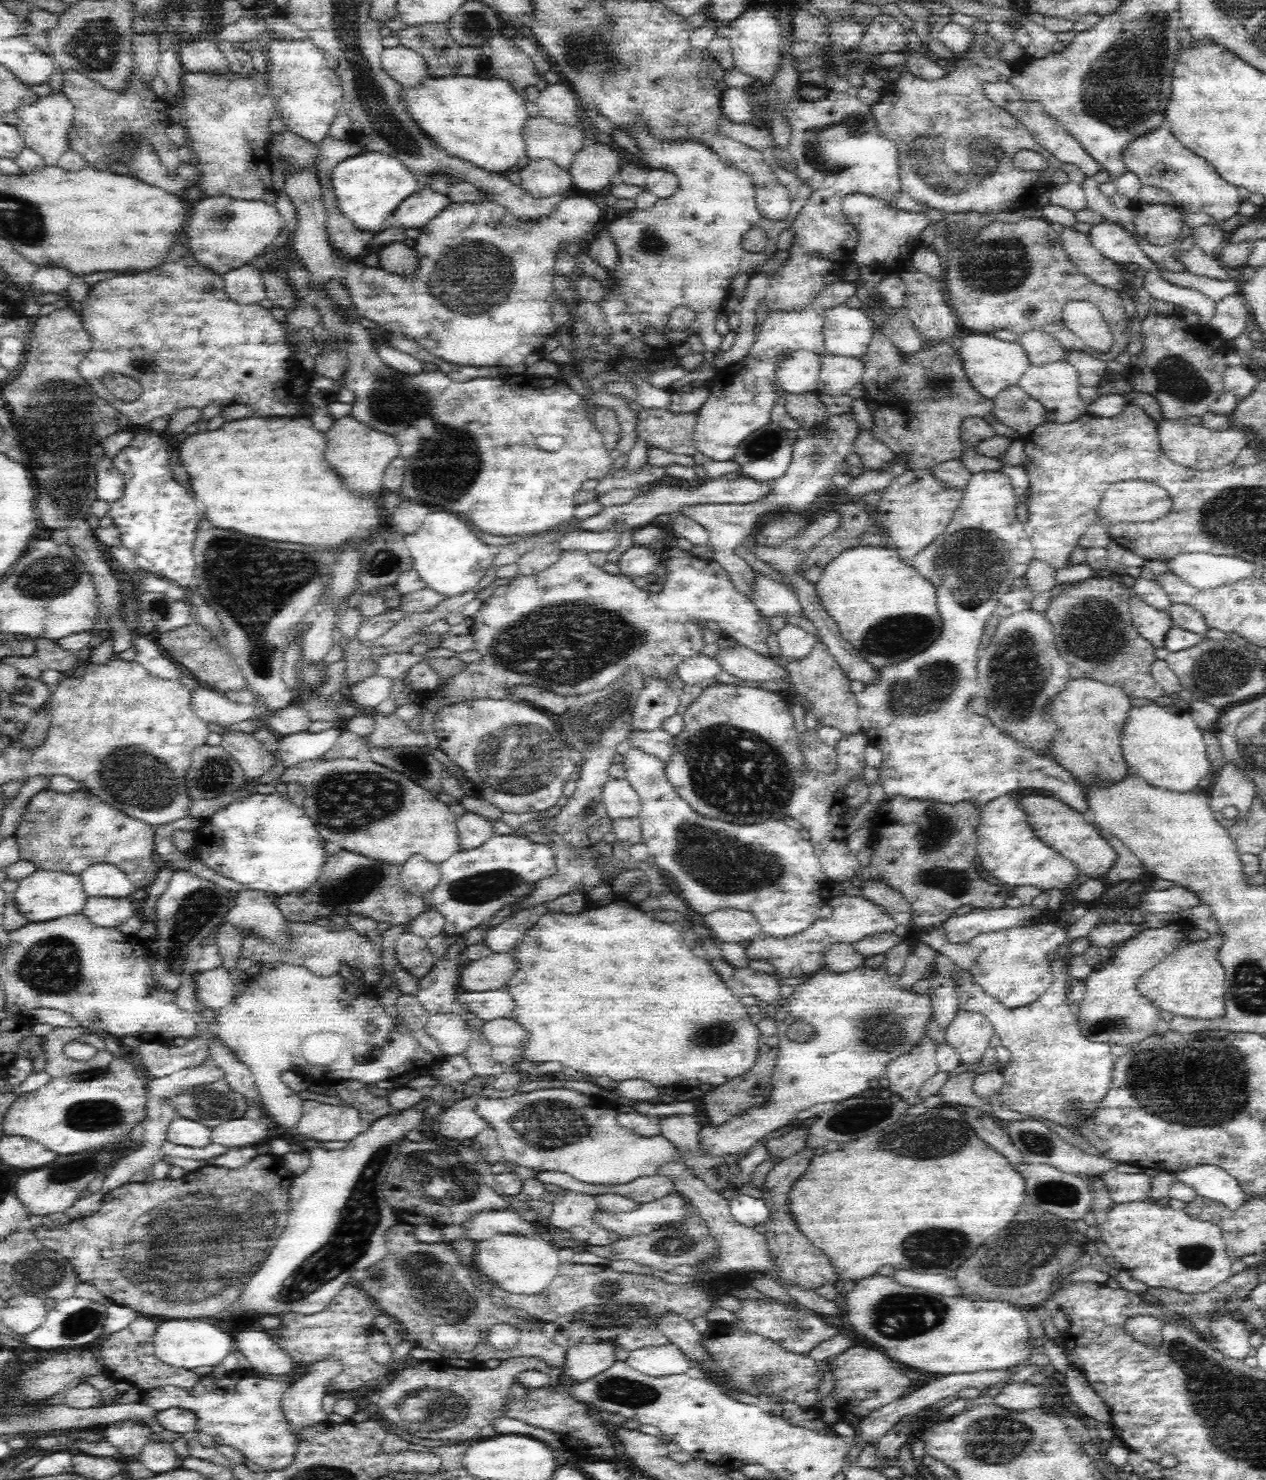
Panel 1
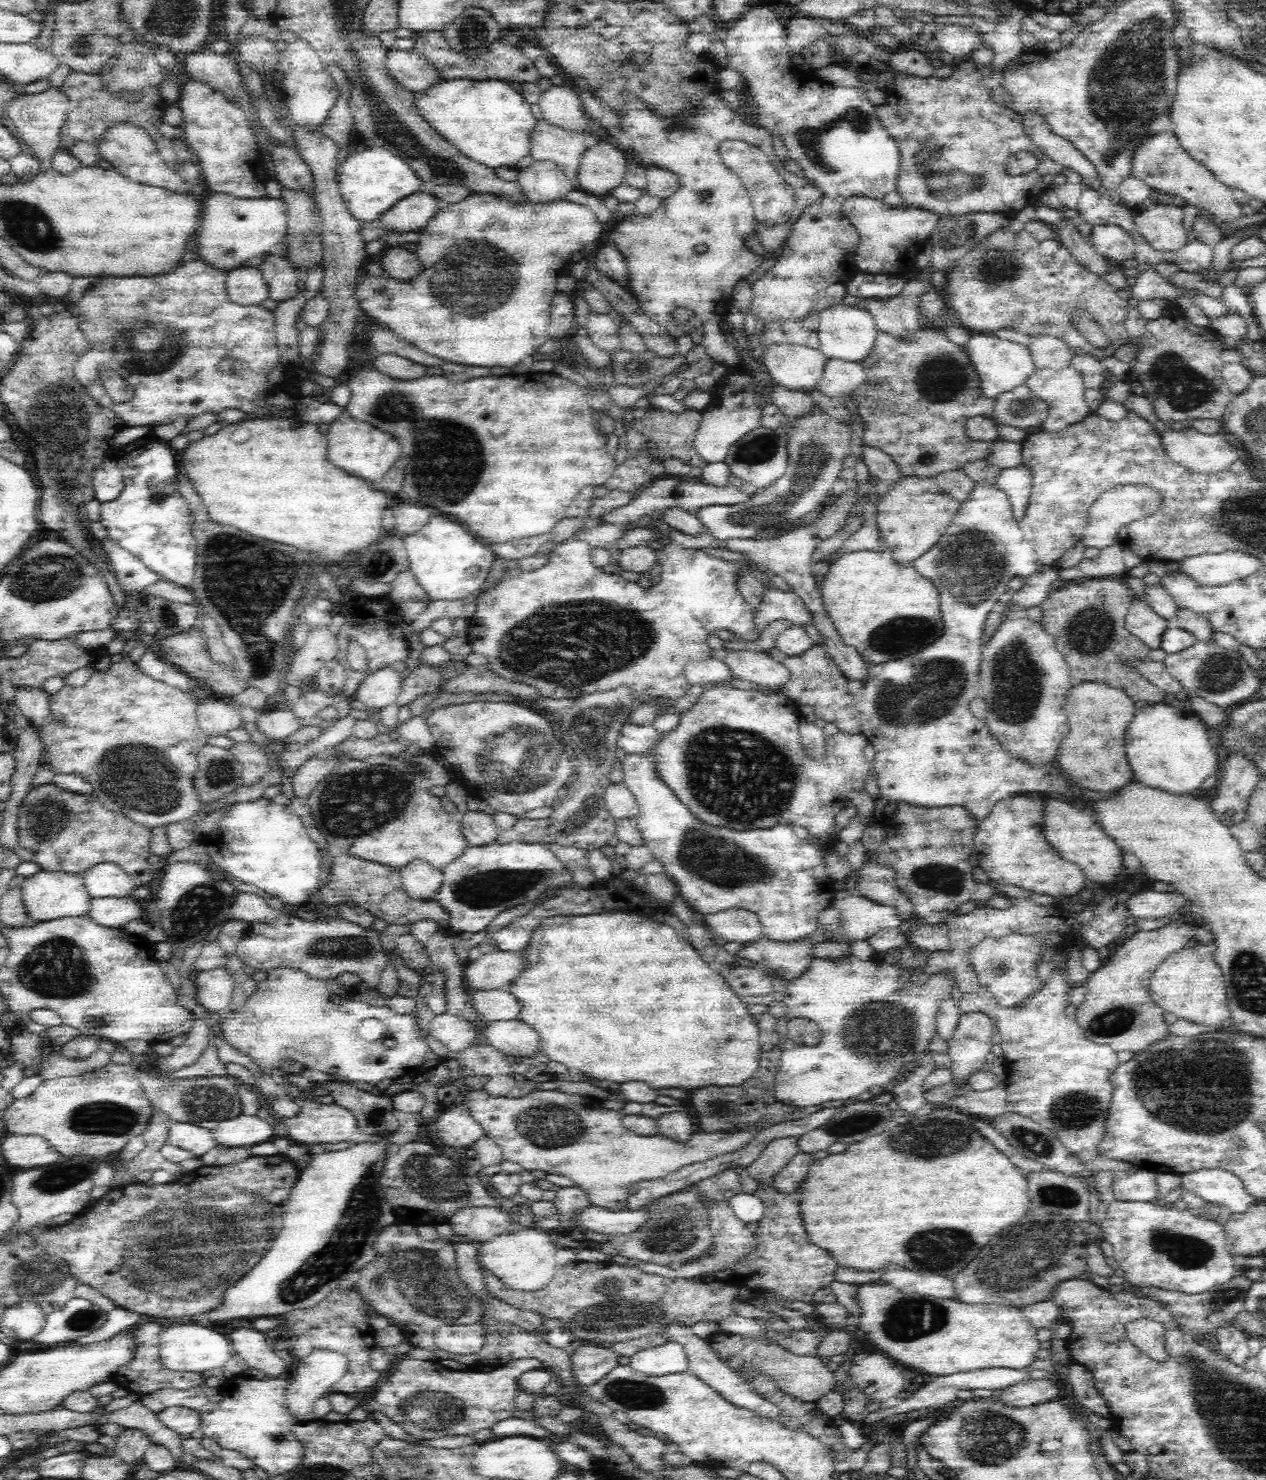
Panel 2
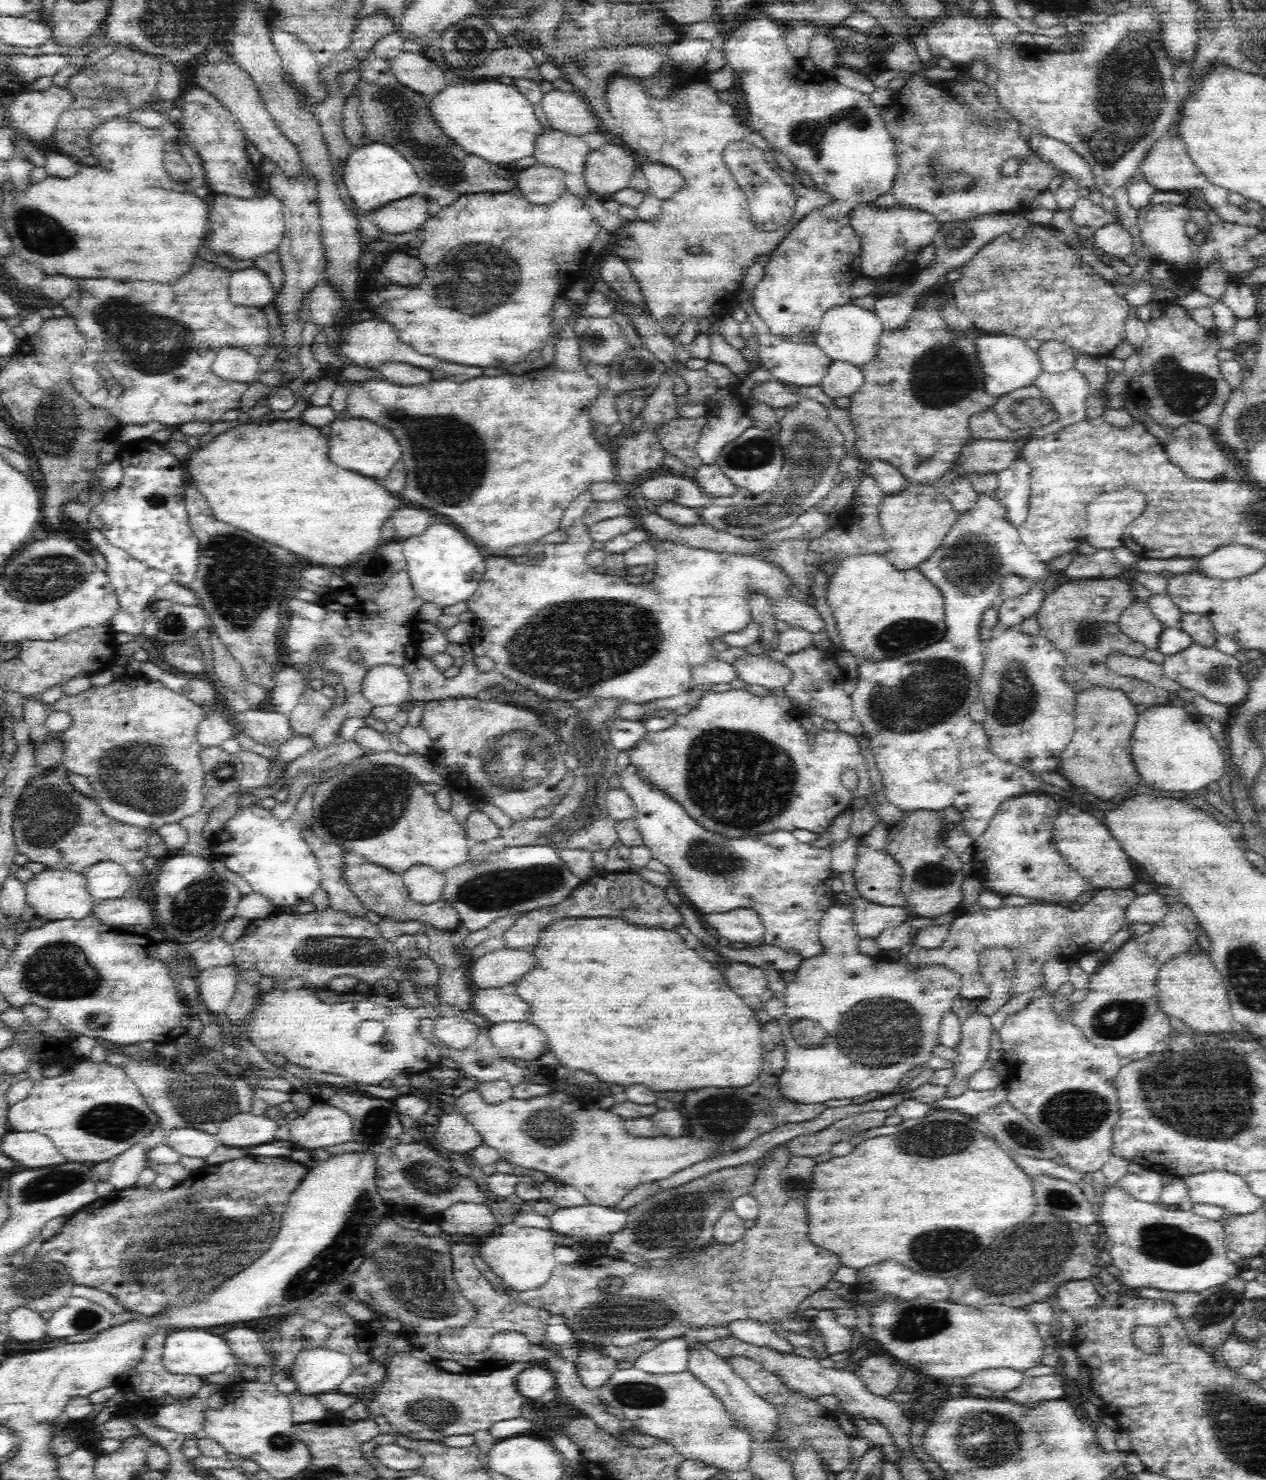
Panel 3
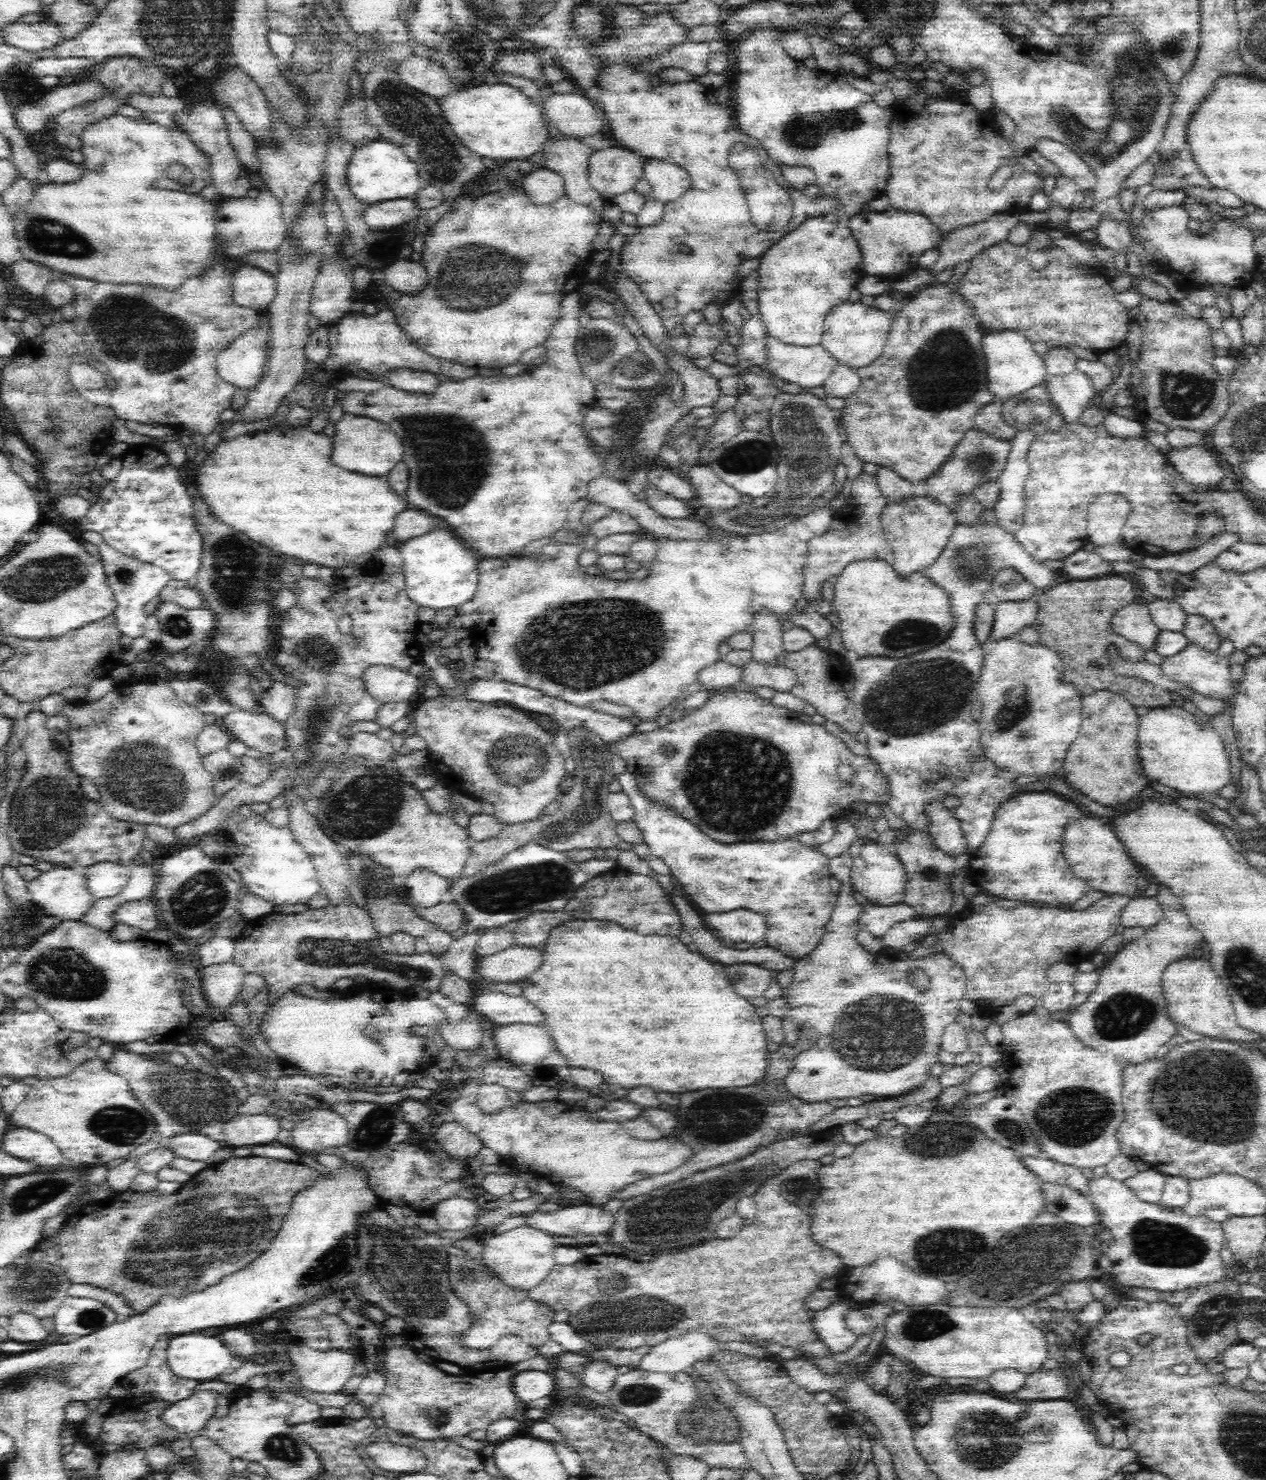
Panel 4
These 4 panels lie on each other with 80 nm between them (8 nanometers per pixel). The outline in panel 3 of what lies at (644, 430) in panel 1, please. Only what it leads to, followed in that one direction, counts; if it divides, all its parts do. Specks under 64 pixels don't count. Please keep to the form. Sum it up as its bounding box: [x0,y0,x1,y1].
[660,416,708,469]

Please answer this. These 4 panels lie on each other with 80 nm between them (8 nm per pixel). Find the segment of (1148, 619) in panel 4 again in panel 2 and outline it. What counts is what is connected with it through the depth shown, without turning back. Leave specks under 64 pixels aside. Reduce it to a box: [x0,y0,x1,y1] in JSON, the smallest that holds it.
[1124,598,1168,650]

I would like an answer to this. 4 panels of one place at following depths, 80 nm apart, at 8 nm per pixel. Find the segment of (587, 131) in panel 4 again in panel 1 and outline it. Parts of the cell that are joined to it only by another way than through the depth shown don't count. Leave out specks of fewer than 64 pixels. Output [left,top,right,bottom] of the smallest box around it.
[537,83,581,128]

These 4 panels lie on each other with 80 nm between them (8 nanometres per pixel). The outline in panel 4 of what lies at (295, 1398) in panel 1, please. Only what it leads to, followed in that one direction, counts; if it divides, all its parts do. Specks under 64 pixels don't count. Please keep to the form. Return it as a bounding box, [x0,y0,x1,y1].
[284,1343,358,1394]

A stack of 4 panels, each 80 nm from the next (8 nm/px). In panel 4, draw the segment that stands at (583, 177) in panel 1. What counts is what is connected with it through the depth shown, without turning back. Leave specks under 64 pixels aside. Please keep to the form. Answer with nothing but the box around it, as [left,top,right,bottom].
[589,146,645,202]

